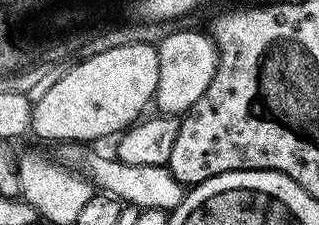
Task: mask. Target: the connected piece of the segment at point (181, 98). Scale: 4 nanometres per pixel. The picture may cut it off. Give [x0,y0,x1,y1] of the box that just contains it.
[154,31,219,117]

